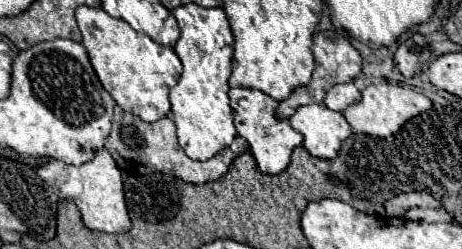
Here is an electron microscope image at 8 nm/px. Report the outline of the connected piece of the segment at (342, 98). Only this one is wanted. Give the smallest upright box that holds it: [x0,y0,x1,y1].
[324,83,360,111]

